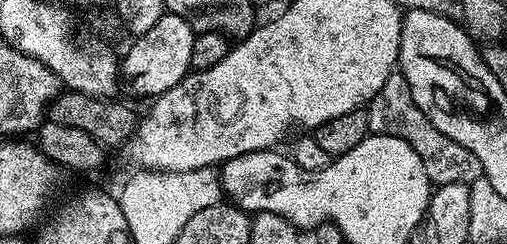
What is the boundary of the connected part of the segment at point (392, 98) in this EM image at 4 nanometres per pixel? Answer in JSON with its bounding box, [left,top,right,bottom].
[366,73,484,187]

